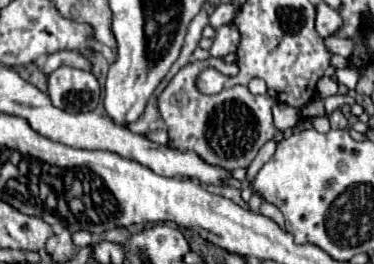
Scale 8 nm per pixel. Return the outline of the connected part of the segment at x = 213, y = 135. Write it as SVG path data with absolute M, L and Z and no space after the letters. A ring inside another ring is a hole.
M207 58L183 66L173 76L173 80L157 98L157 108L169 134L167 146L181 152L195 152L203 162L225 170L247 168L265 142L283 140L283 132L273 124L271 106L275 104L275 100L269 94L253 96L247 86L233 86L213 96L201 94L195 88L195 80L203 68L215 68L223 74L237 74L235 62L227 64L221 58Z

